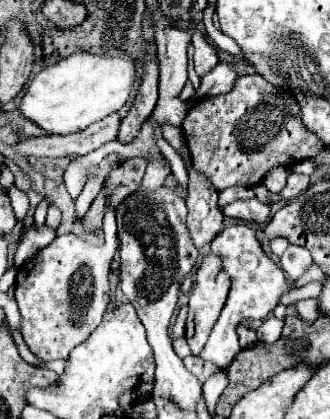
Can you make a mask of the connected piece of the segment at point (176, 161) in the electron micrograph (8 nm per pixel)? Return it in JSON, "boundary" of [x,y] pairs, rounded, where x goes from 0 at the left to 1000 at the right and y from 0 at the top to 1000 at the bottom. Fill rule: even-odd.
{"boundary":[[[473,301],[467,308],[467,327],[473,327],[473,344],[479,346],[479,353],[485,360],[491,360],[497,375],[509,382],[536,437],[548,437],[545,444],[567,453],[570,418],[552,377],[494,329],[488,305],[479,301]]]}

